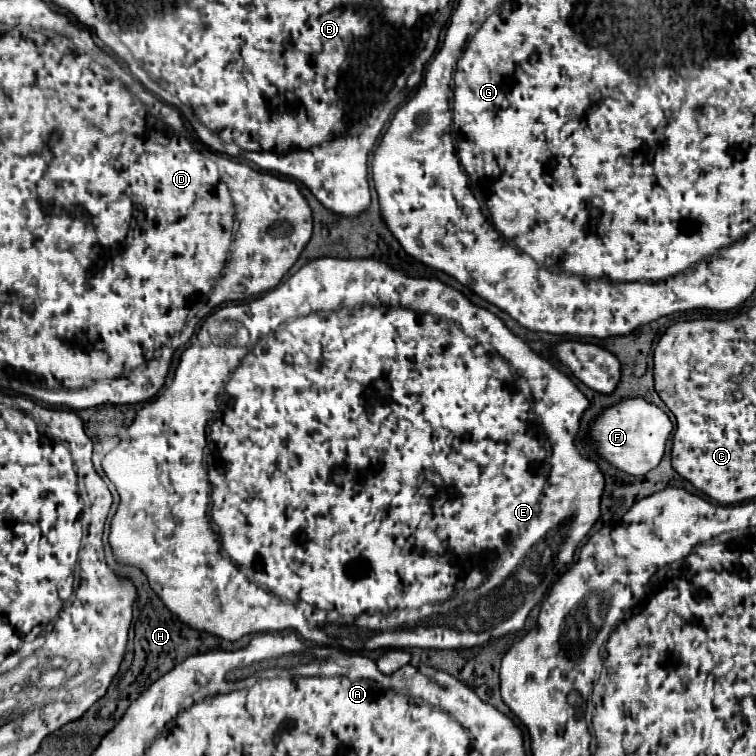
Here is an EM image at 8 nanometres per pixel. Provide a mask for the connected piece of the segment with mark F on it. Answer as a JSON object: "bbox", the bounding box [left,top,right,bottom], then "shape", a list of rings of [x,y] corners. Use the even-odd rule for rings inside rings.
{"bbox":[588,397,672,477],"shape":[[[638,397],[638,399],[626,399],[616,407],[606,409],[604,415],[592,423],[588,439],[596,445],[598,453],[608,463],[616,465],[628,475],[640,477],[652,471],[662,461],[670,433],[672,433],[672,421],[668,419],[668,415],[656,405]]]}

